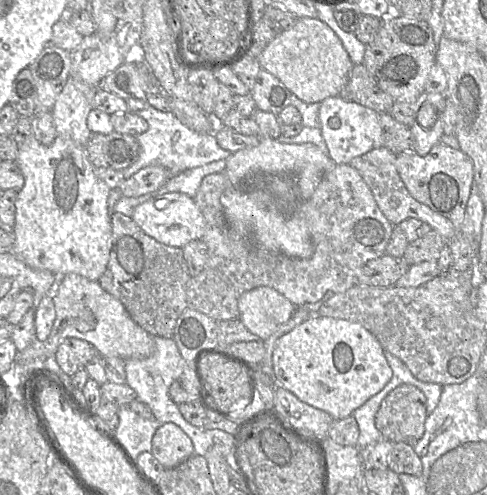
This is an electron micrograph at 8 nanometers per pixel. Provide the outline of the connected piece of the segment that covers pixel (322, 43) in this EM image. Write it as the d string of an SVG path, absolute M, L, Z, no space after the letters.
M317 17L298 18L293 26L281 31L263 50L256 53L261 68L277 77L294 95L306 103L321 103L328 97L338 96L348 82L354 66L339 37Z

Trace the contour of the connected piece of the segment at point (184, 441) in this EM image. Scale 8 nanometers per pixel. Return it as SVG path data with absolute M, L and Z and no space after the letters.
M160 424L152 438L151 453L166 469L174 468L194 455L189 436L176 424Z

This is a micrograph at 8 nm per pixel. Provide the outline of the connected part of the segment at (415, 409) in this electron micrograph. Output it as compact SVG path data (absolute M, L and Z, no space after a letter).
M411 384L391 390L375 415L375 427L383 439L414 445L424 434L427 399Z

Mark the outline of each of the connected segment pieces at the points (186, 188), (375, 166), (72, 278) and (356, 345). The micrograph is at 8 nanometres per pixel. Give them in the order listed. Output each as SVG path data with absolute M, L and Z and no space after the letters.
M217 160L203 166L187 169L170 178L162 188L153 193L180 192L194 198L204 177L224 172L226 160Z
M381 146L355 157L349 165L360 173L370 188L378 207L394 226L407 218L416 218L429 224L432 230L437 231L445 240L453 238L458 233L458 226L412 197L397 171L396 157L397 154L385 146Z
M75 273L64 275L53 292L55 306L55 320L48 338L40 341L36 337L21 352L17 353L15 363L43 363L54 357L59 344L65 338L78 338L92 344L97 353L102 357L119 357L128 359L144 359L155 351L154 336L137 325L121 301L106 292L98 283Z
M318 315L311 316L303 323L299 324L291 331L277 339L272 352L272 369L277 386L281 386L282 388L288 390L303 403L326 412L332 417L333 420L351 416L355 409L364 404L373 395L380 392L392 377L392 370L384 356L384 350L377 339L369 331L357 323Z

